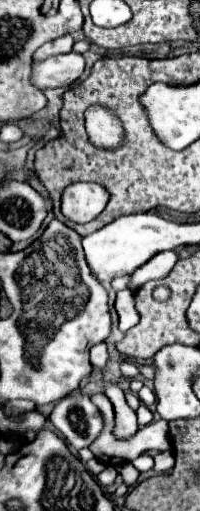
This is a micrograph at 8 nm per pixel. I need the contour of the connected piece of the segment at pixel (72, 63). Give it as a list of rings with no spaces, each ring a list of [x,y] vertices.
[[[79,53],[55,55],[45,61],[37,61],[31,67],[31,83],[41,91],[53,87],[69,87],[81,77],[85,69],[85,59]]]

